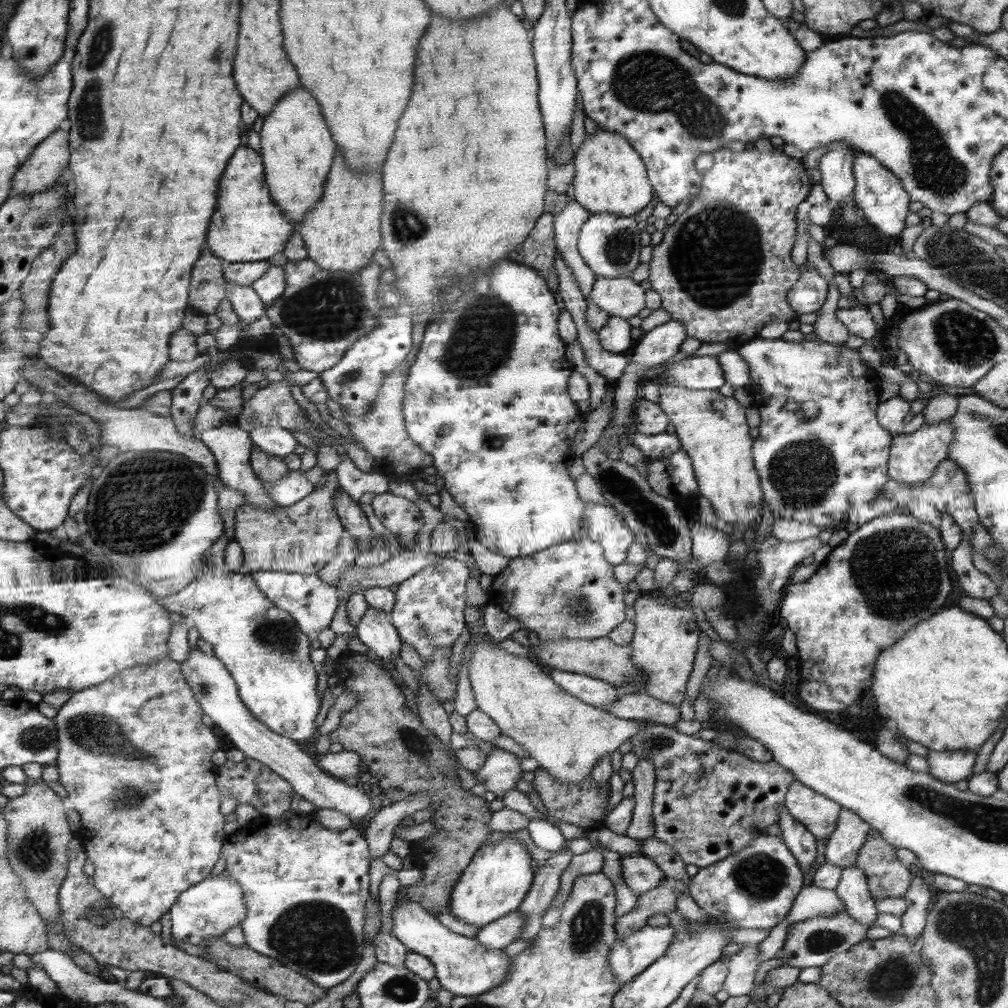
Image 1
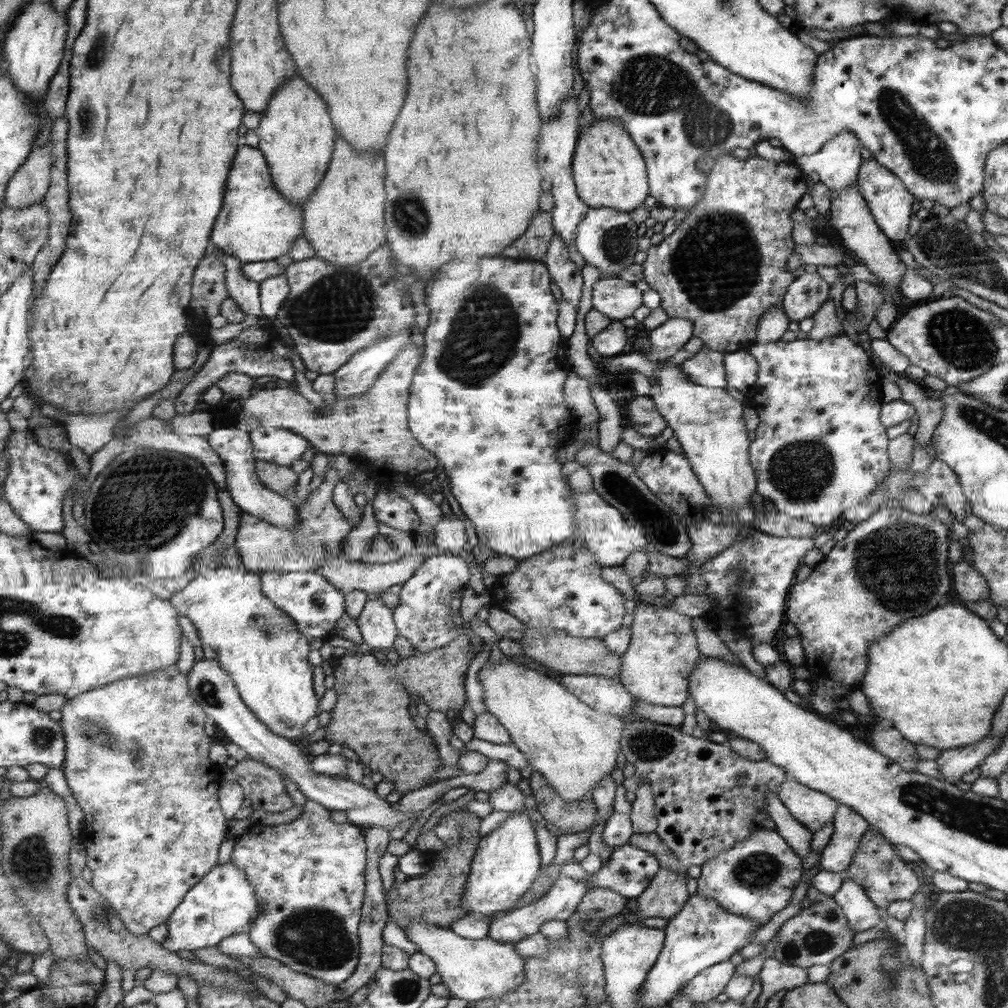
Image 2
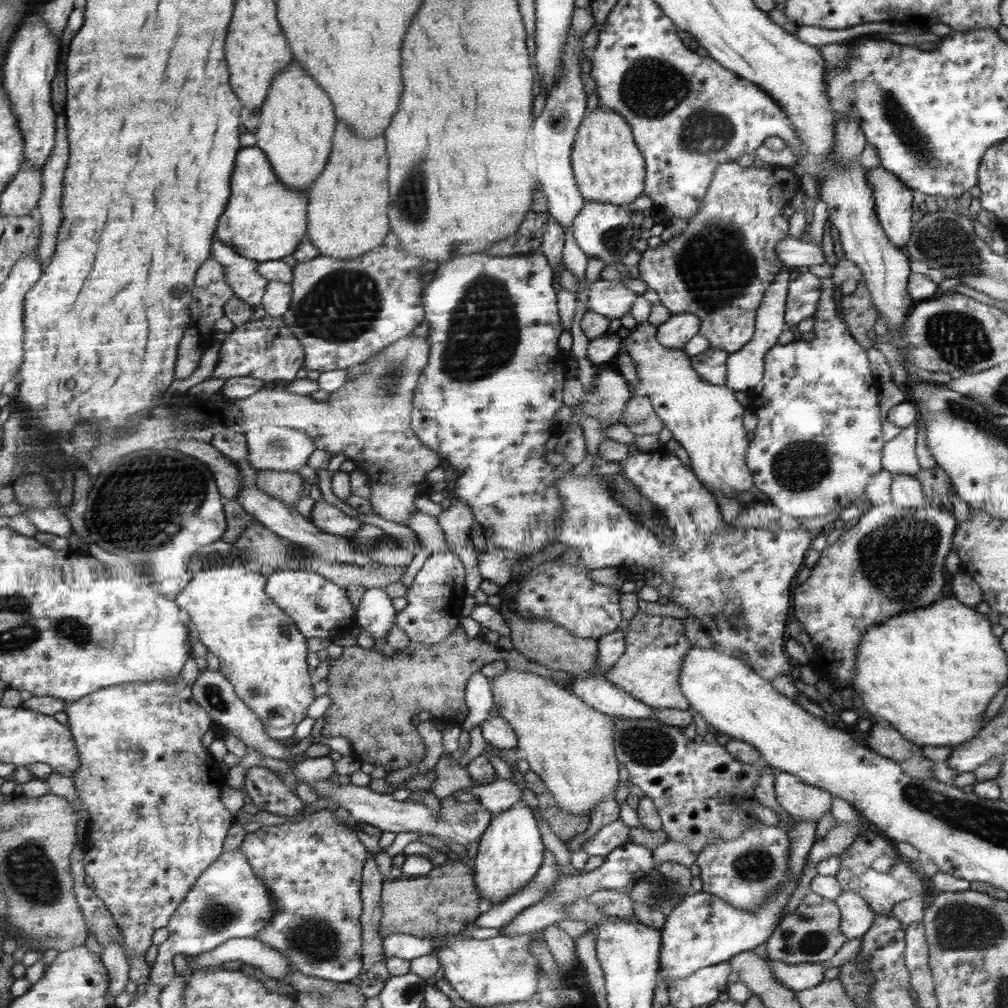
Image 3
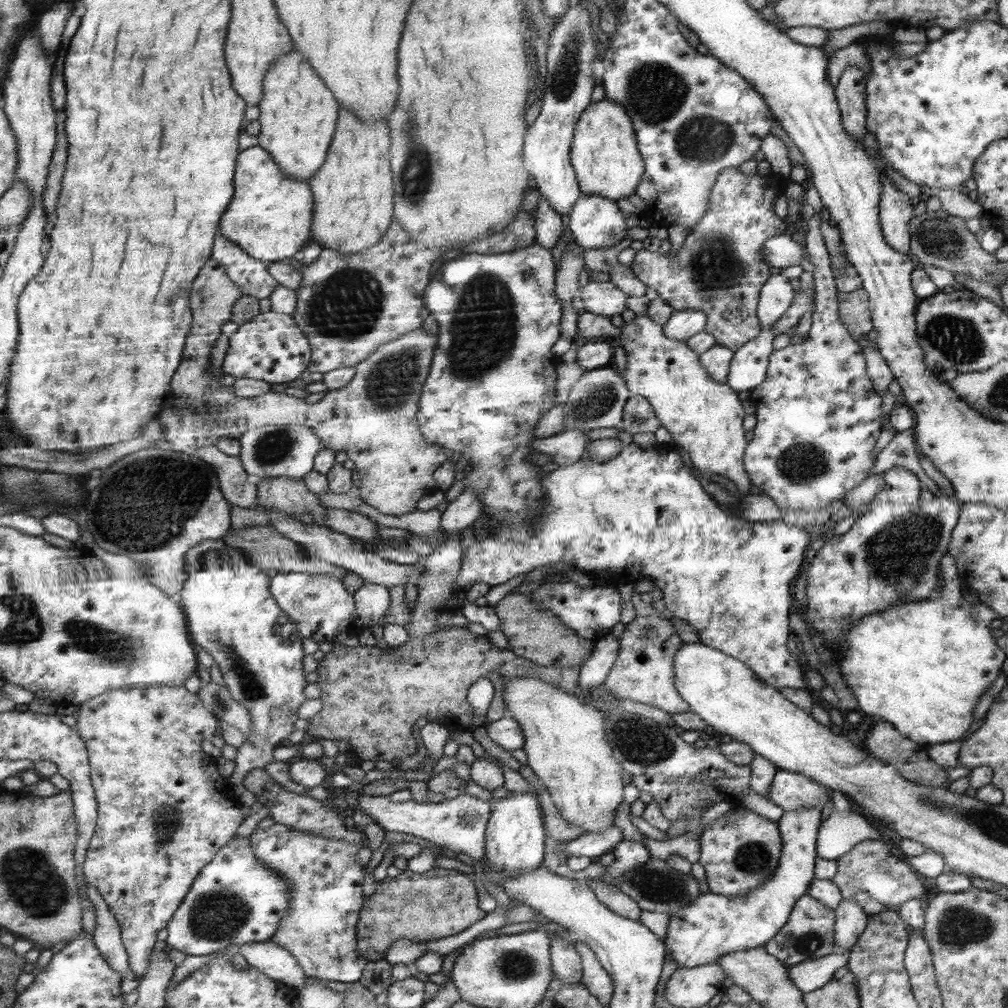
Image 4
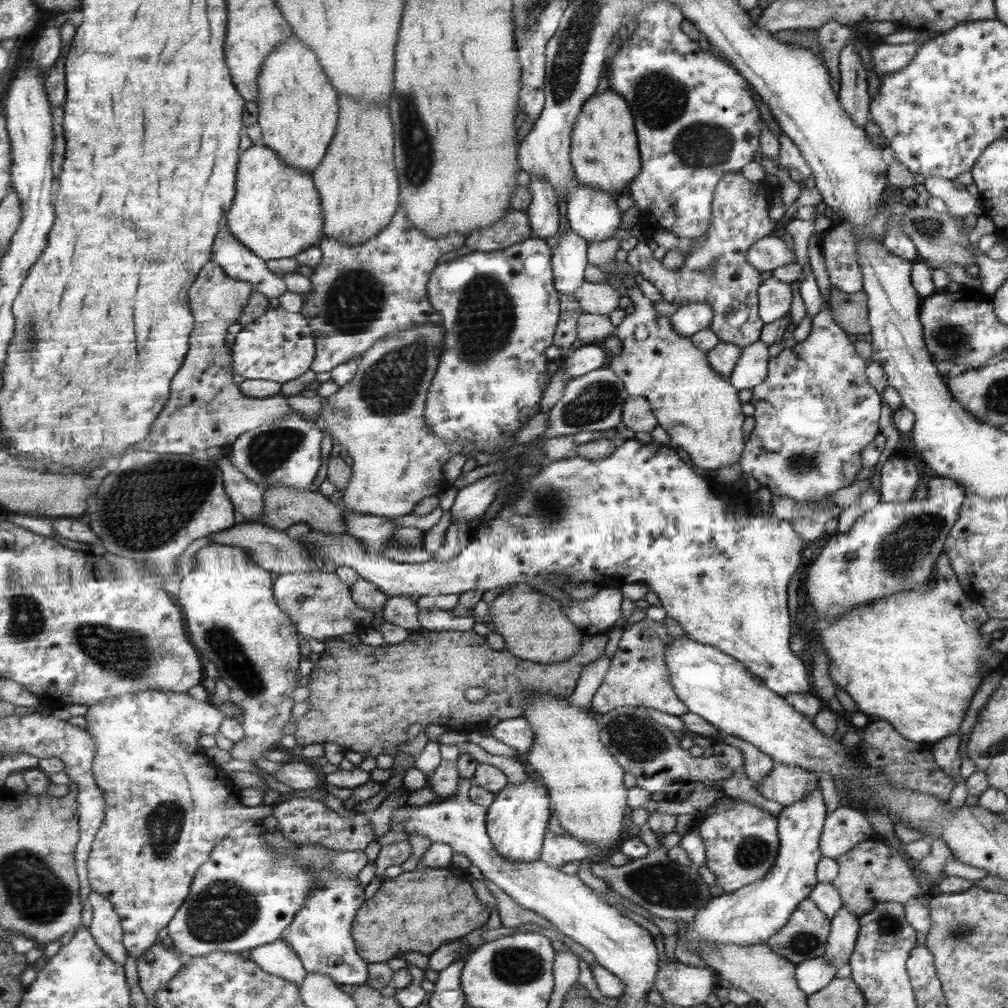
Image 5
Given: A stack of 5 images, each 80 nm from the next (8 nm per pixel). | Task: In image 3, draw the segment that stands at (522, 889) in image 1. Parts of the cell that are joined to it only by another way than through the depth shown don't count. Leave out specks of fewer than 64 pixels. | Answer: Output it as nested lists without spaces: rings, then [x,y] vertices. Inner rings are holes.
[[[522,801],[511,806],[509,811],[493,816],[483,832],[475,854],[474,886],[490,905],[505,900],[531,883],[539,871],[543,846],[533,820],[531,810]]]

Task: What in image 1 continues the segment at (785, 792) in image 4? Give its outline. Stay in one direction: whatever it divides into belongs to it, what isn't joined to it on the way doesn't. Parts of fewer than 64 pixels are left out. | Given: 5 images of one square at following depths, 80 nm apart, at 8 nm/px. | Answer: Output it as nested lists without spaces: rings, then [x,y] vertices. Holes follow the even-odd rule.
[[[795,780],[787,789],[785,811],[798,821],[814,838],[815,841],[828,841],[828,837],[838,825],[841,806],[807,788]]]

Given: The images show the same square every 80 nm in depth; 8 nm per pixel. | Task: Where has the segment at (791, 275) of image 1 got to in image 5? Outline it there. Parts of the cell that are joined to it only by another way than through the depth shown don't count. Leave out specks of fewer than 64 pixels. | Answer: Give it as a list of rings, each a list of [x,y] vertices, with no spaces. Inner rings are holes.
[[[741,172],[723,174],[714,188],[713,200],[710,203],[711,216],[706,231],[696,239],[696,243],[684,254],[683,264],[676,269],[662,266],[660,260],[651,256],[646,241],[638,242],[627,251],[626,262],[641,274],[643,280],[651,282],[661,294],[661,299],[671,304],[681,305],[705,302],[711,307],[712,317],[708,330],[720,342],[735,344],[739,349],[749,347],[751,343],[761,339],[763,322],[758,317],[758,288],[762,284],[761,272],[753,268],[746,259],[750,246],[764,236],[769,236],[777,226],[773,219],[767,216],[767,198],[776,188],[768,185],[764,180],[751,183],[741,175]]]

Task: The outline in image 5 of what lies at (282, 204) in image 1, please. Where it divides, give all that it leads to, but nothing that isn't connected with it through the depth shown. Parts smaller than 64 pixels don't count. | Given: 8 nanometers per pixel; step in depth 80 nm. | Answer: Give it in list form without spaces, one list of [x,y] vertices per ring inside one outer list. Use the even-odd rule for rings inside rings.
[[[293,36],[281,42],[281,46],[276,46],[271,51],[267,62],[263,62],[263,72],[258,78],[258,92],[256,105],[259,117],[256,124],[260,128],[260,144],[274,149],[283,164],[309,173],[313,171],[326,154],[327,144],[331,142],[331,136],[335,132],[335,120],[337,120],[337,94],[329,86],[313,52],[307,50]]]

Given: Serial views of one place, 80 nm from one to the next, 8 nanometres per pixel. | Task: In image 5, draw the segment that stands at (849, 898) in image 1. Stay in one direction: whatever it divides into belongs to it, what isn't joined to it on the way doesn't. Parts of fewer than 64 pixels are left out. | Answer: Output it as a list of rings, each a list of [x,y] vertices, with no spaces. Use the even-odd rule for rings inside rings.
[[[839,907],[830,918],[830,931],[823,956],[834,968],[848,962],[849,955],[855,948],[857,932],[859,932],[859,917],[851,911]]]

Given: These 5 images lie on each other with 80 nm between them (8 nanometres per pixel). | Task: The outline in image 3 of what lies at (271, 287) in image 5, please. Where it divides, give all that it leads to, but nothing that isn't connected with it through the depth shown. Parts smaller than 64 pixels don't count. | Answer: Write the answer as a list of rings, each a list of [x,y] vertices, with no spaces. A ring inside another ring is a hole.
[[[222,240],[214,241],[211,253],[226,269],[226,279],[234,289],[235,297],[250,304],[251,308],[257,308],[269,283],[258,275],[257,261],[249,260]]]

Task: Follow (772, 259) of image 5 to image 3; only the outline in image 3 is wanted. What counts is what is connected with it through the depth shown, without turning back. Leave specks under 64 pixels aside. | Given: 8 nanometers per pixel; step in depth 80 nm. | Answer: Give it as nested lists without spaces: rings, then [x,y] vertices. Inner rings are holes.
[[[786,236],[780,240],[774,248],[774,253],[784,266],[815,266],[815,264],[823,264],[825,256],[819,245],[809,242],[809,240],[795,240],[790,236]]]

